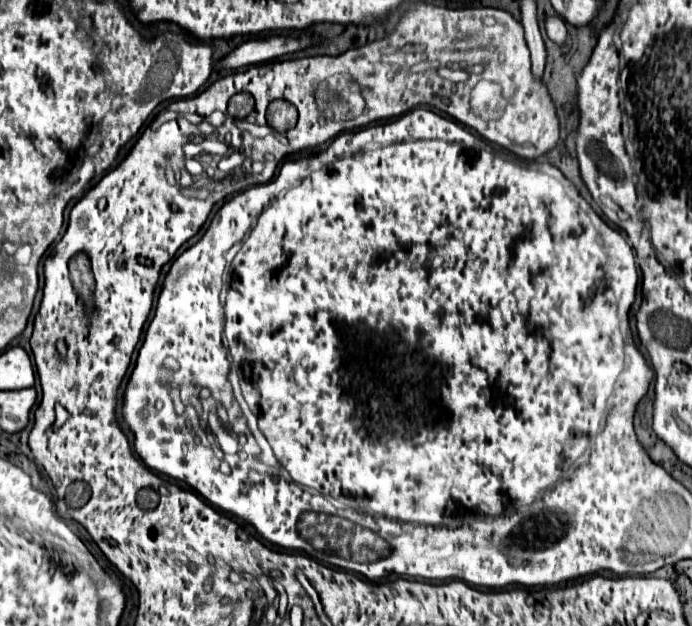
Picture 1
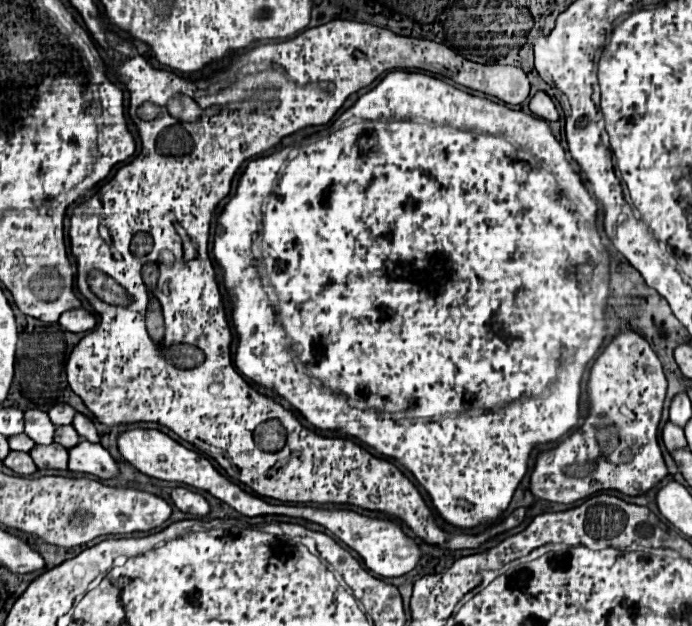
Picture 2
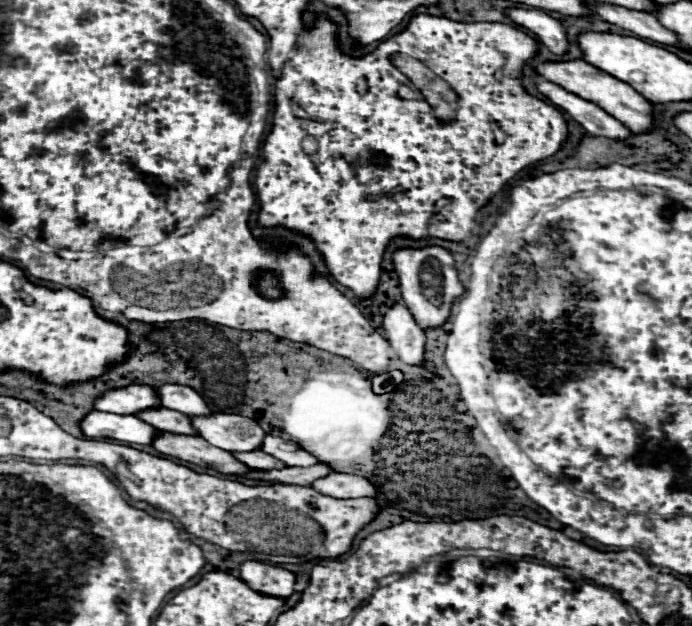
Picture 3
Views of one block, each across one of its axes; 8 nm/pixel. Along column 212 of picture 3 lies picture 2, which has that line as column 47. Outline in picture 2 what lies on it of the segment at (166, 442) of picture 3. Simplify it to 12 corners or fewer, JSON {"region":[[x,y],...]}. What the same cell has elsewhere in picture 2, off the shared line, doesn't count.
{"region":[[34,446],[32,460],[42,470],[66,470],[68,448]]}

